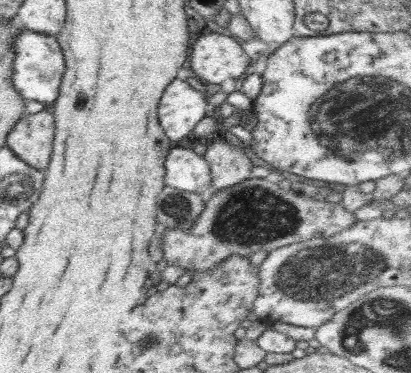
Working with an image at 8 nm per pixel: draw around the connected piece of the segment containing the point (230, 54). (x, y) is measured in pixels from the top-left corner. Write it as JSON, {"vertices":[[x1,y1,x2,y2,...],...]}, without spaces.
{"vertices":[[210,33,199,37,191,49,189,61,191,61,191,69,207,86,212,84,221,85,225,79,237,79,245,73,251,63,249,56,241,48,239,42,231,35,226,36,219,33]]}

